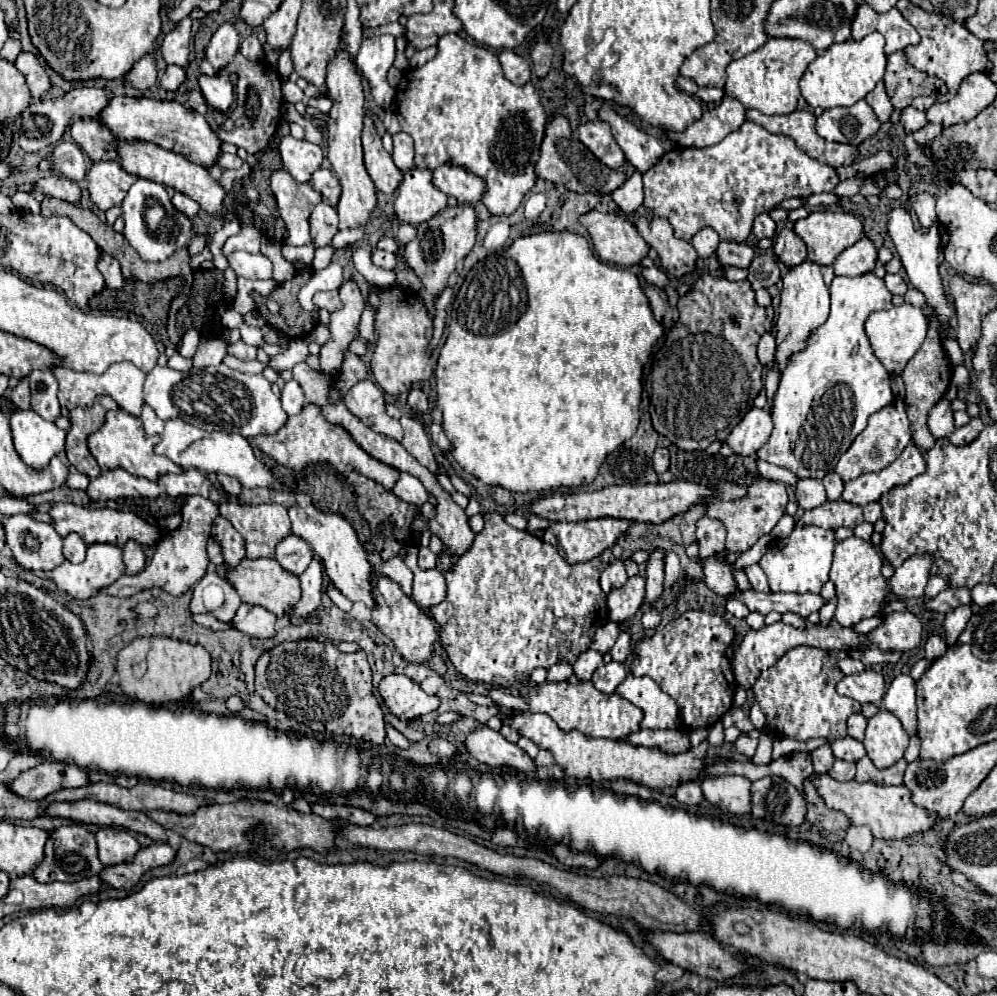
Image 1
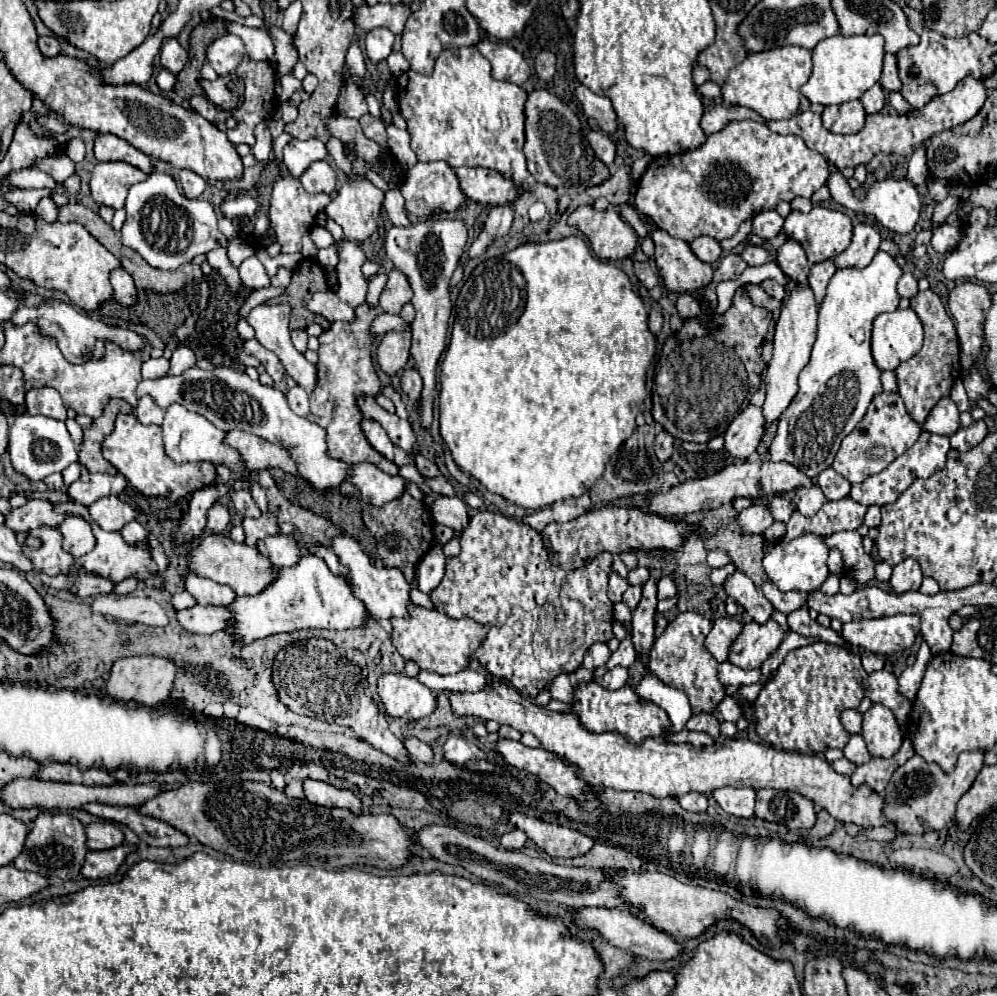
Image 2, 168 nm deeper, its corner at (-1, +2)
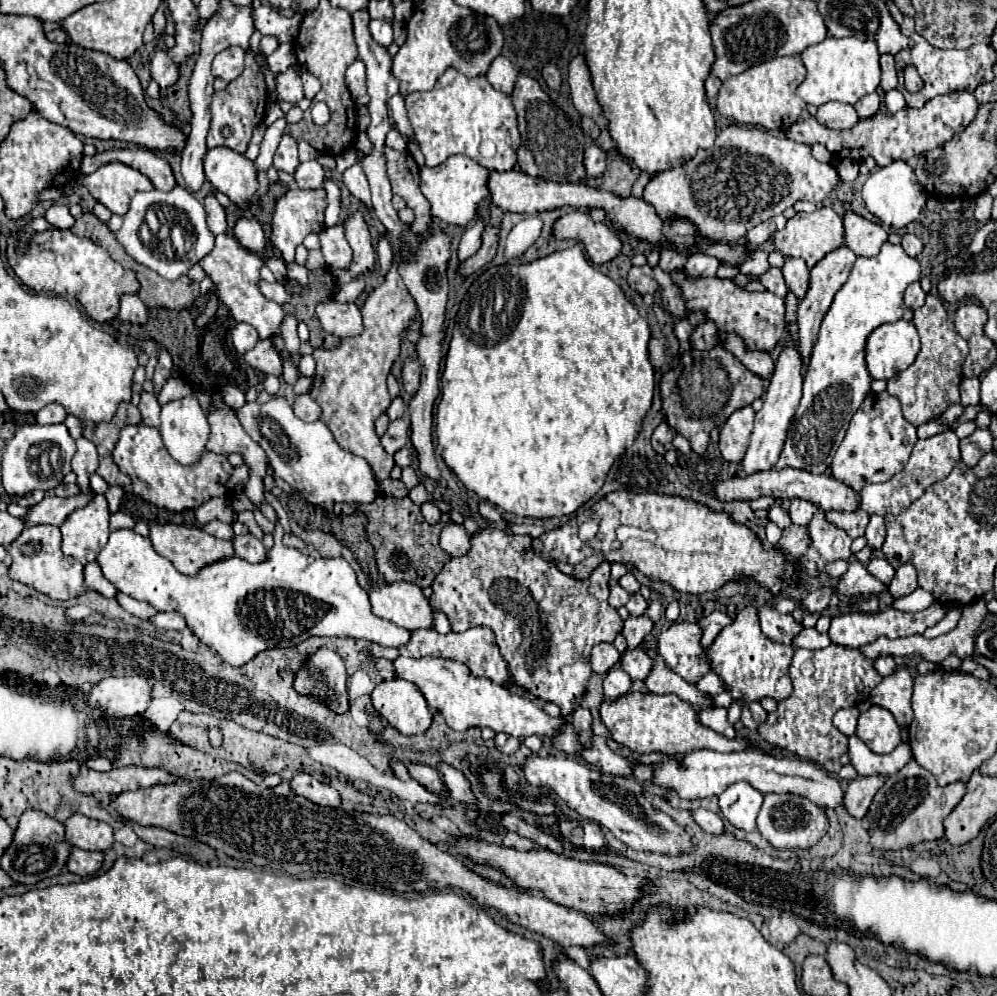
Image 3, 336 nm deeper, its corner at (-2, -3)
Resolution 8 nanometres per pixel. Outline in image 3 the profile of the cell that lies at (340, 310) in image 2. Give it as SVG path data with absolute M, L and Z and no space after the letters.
M323 302L317 306L317 318L323 330L333 336L357 336L363 332L361 312L353 302Z

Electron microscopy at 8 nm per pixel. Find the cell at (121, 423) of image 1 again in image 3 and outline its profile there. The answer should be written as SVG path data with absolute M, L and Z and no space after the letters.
M145 424L125 426L121 430L121 438L113 450L113 460L119 470L133 480L133 492L159 508L183 512L197 508L211 498L231 494L231 490L227 490L227 480L233 474L233 466L229 464L225 454L221 456L213 452L203 452L201 460L197 460L195 464L181 466L167 452L159 430Z

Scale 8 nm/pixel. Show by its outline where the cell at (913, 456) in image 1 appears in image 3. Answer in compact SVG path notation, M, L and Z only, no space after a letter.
M945 430L945 432L939 432L931 438L925 438L925 440L919 440L915 446L913 446L913 452L911 452L911 458L907 460L905 468L895 474L895 478L883 482L883 484L869 484L861 490L861 510L869 512L869 514L879 514L879 516L887 516L887 514L901 514L903 510L907 510L915 500L919 500L923 496L923 492L947 478L947 474L955 468L955 464L961 460L961 452L959 452L959 438L953 430Z

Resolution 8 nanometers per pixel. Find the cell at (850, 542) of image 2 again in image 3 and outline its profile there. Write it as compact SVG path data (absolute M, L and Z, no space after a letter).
M817 510L815 516L809 522L809 536L811 536L811 546L819 552L819 556L827 562L835 560L847 560L851 556L851 536L837 528L835 524L827 522L825 512Z

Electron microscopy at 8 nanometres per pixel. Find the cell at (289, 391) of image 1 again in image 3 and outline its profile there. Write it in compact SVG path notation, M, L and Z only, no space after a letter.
M309 394L297 396L293 410L295 410L295 416L299 416L305 422L315 422L321 418L321 406Z

